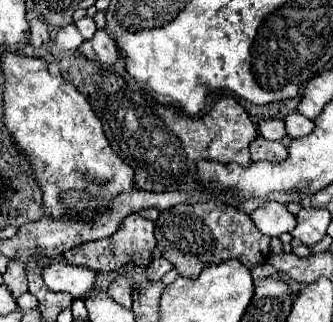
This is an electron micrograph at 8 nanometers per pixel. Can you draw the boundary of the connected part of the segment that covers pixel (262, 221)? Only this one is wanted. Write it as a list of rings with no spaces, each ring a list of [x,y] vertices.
[[[266,201],[250,217],[256,223],[256,227],[268,237],[290,233],[296,227],[296,217],[286,209],[286,205],[278,201]]]

